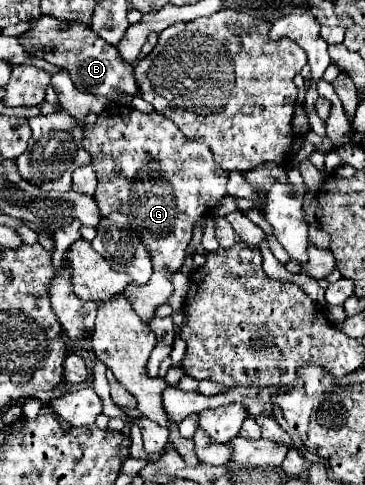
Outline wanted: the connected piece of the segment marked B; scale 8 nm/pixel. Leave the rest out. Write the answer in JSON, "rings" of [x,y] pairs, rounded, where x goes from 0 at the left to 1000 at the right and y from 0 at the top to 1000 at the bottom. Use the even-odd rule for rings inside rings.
{"rings":[[[112,33],[85,41],[85,58],[47,74],[52,91],[68,107],[79,107],[96,120],[118,120],[134,132],[151,132],[162,140],[184,140],[200,157],[205,177],[222,186],[244,186],[249,194],[271,194],[288,202],[315,202],[332,190],[375,194],[375,173],[364,161],[364,136],[332,124],[315,95],[299,95],[293,87],[277,87],[266,70],[244,54],[222,54],[222,45],[184,45],[140,33]],[[118,99],[145,99],[140,107],[123,107]]]}

